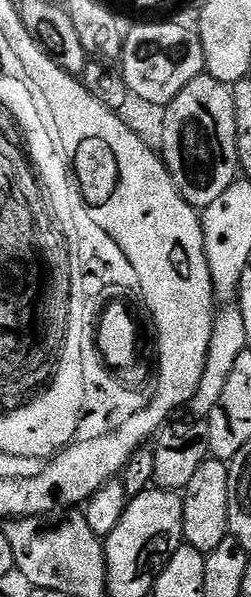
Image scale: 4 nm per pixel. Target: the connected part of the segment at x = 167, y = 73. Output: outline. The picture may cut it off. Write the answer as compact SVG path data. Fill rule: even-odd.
M175 21L140 24L125 33L120 71L129 93L162 107L167 107L184 86L203 75L205 51L199 33L186 29Z

